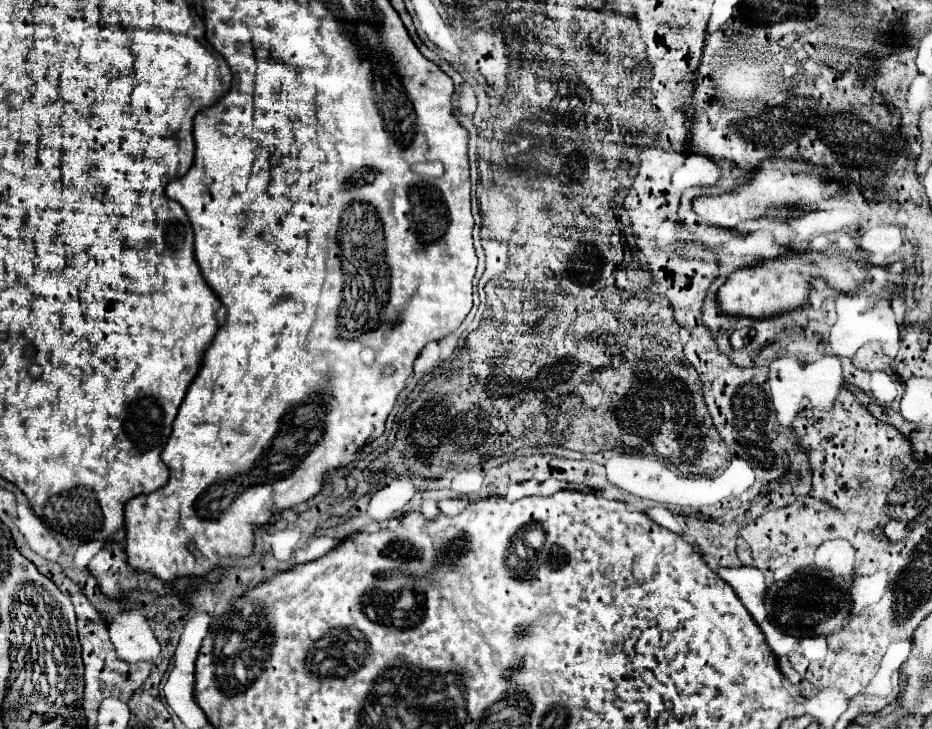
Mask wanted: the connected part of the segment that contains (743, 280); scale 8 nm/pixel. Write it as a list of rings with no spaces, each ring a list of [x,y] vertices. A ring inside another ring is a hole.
[[[786,252],[778,258],[762,260],[758,266],[740,268],[736,270],[726,284],[718,290],[718,306],[724,314],[732,316],[752,316],[752,318],[768,318],[778,312],[786,312],[792,308],[802,308],[802,304],[810,296],[810,280],[814,276],[822,276],[836,294],[846,294],[864,284],[870,276],[864,270],[864,260],[852,260],[848,252],[836,252],[834,256],[824,256],[820,252],[806,252],[806,254],[792,254]]]

